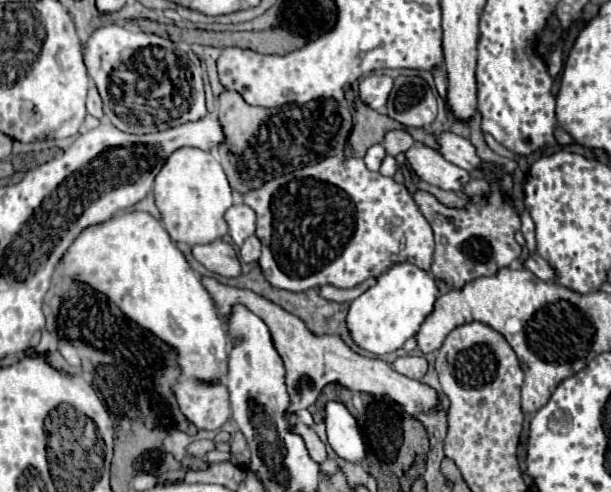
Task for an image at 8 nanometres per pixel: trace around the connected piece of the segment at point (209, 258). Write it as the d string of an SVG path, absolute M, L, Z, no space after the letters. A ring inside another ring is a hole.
M225 241L195 245L193 255L211 273L217 273L217 275L223 275L223 277L237 277L241 273L241 263L237 259L237 253Z

